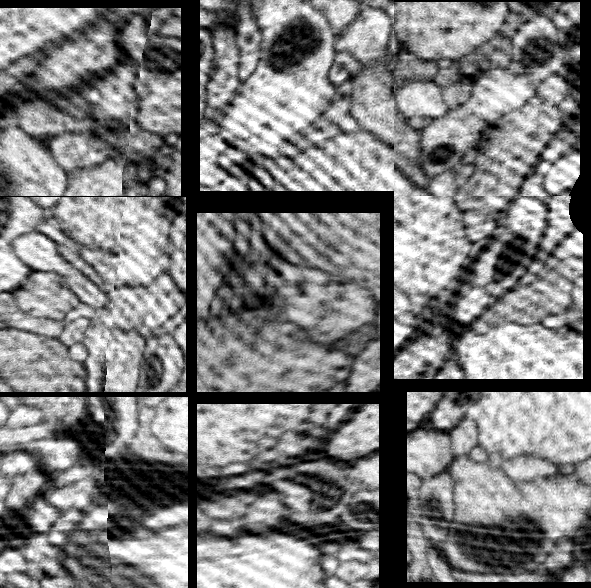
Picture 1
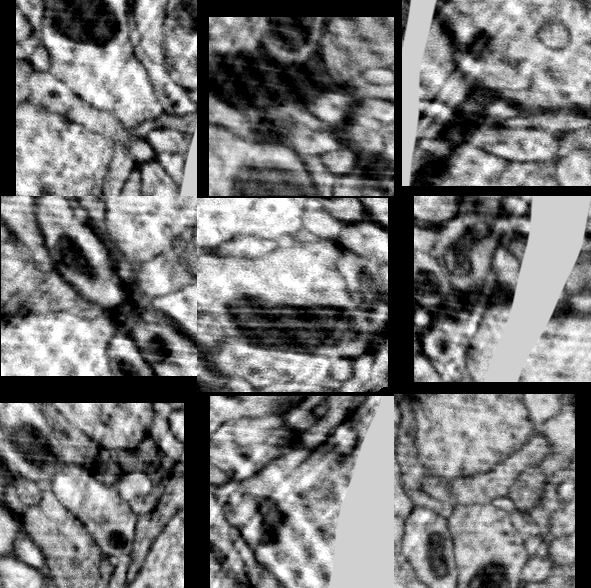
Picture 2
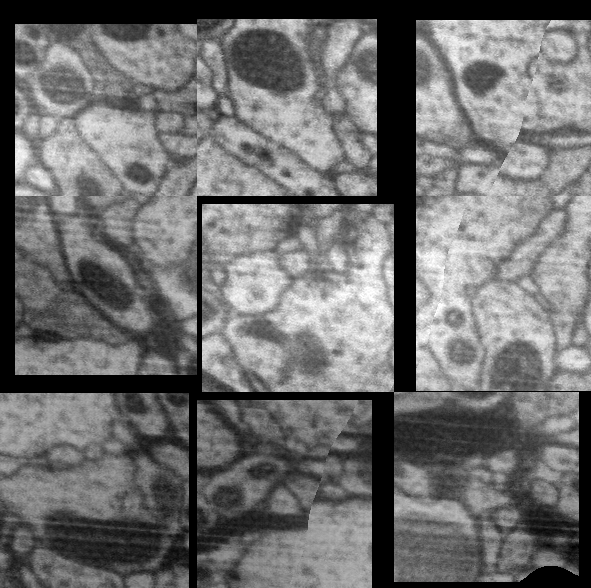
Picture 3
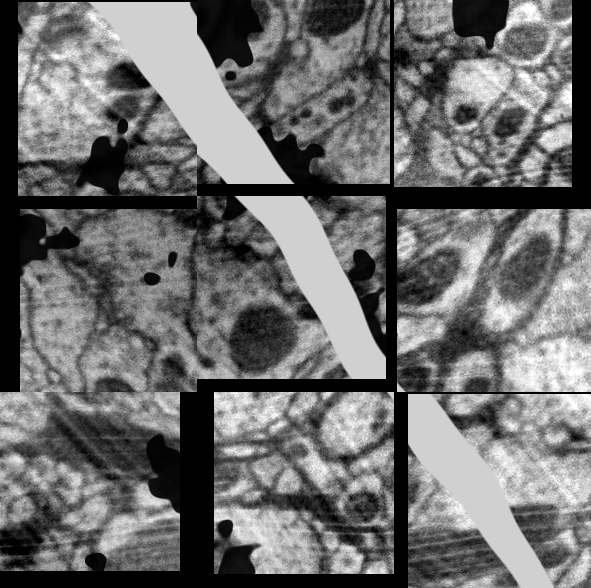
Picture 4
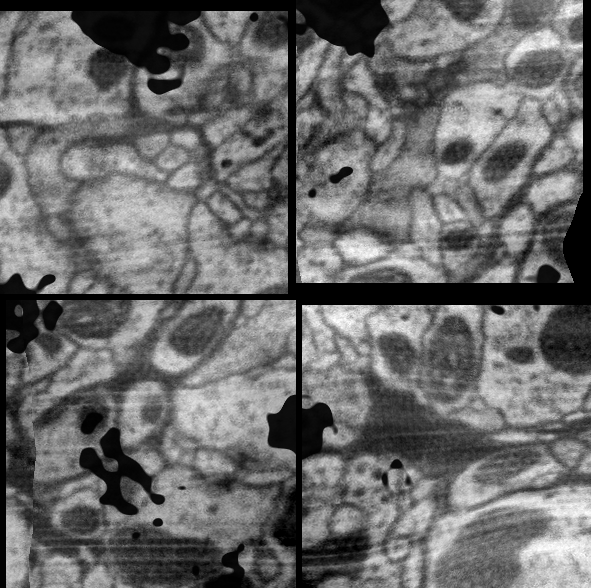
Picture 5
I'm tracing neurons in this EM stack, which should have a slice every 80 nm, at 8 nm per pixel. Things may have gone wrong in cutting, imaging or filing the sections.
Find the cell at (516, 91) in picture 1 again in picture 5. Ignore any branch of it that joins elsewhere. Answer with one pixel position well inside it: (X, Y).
(471, 114)

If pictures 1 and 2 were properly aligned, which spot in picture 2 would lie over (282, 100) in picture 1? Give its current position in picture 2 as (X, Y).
(99, 71)

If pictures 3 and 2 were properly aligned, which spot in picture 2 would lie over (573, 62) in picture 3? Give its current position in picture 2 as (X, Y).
(570, 51)

